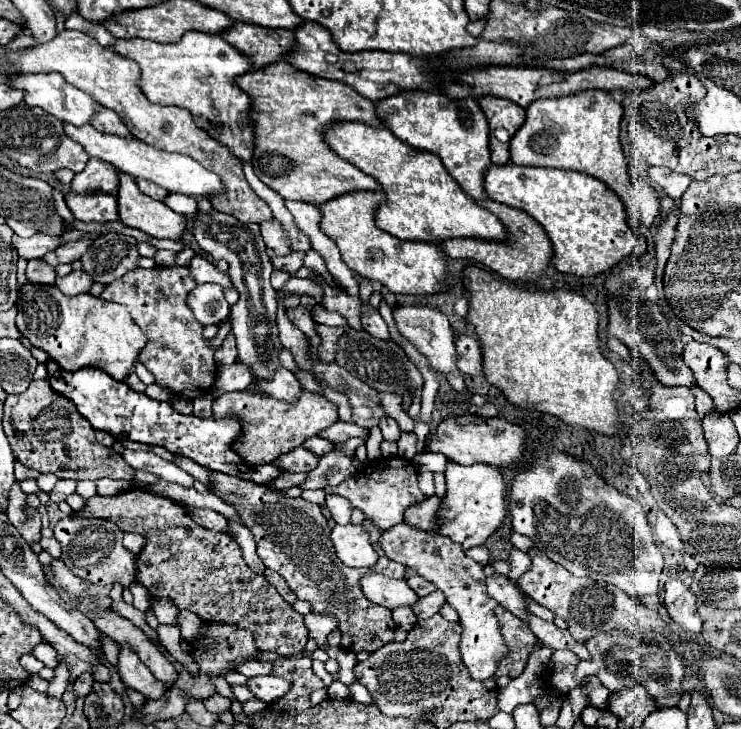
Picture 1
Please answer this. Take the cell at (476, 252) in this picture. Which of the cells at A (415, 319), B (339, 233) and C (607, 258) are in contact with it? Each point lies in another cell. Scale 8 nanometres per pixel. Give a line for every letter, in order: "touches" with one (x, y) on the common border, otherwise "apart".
A: apart
B: touches (441, 250)
C: touches (533, 219)

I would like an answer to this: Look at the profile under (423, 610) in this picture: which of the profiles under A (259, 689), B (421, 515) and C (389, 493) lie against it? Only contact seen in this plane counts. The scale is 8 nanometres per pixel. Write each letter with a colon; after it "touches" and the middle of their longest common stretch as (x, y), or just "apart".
A: apart
B: apart
C: apart

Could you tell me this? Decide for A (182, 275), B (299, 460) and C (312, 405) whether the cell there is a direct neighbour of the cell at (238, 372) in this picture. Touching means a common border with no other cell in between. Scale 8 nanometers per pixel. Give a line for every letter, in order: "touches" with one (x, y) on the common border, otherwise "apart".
A: touches (214, 378)
B: apart
C: touches (232, 391)

